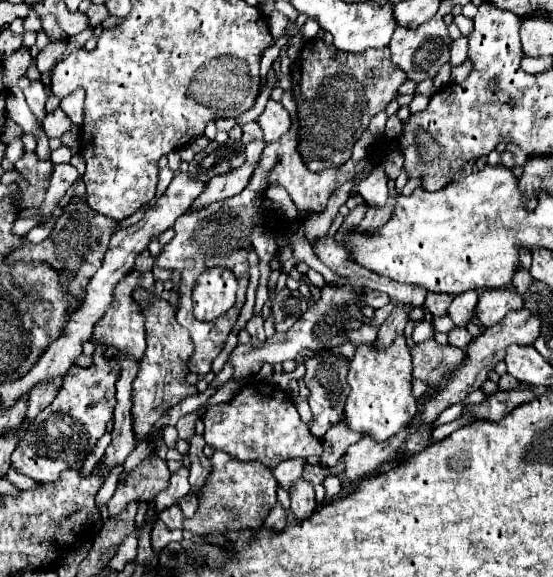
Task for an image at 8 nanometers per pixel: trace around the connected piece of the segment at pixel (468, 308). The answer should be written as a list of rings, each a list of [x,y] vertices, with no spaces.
[[[465,292],[457,294],[449,306],[449,316],[457,326],[467,326],[467,322],[473,318],[473,308],[477,306],[477,292]]]

